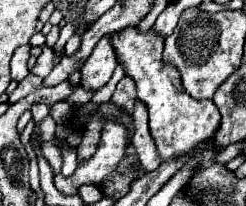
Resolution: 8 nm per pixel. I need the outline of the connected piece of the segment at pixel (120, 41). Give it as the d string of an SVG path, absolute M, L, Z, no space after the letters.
M126 27L110 37L116 51L118 63L124 67L124 75L136 83L138 99L148 107L150 133L154 137L156 149L162 159L176 157L178 153L190 153L194 145L202 145L210 133L218 127L218 109L210 99L192 99L180 83L180 73L162 61L164 37L160 37L154 27L150 31L138 31L138 27Z

